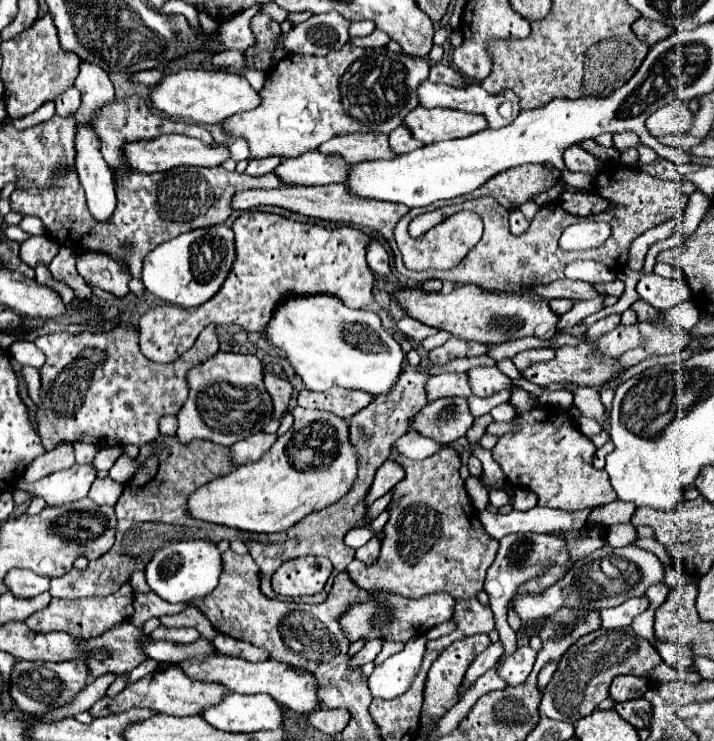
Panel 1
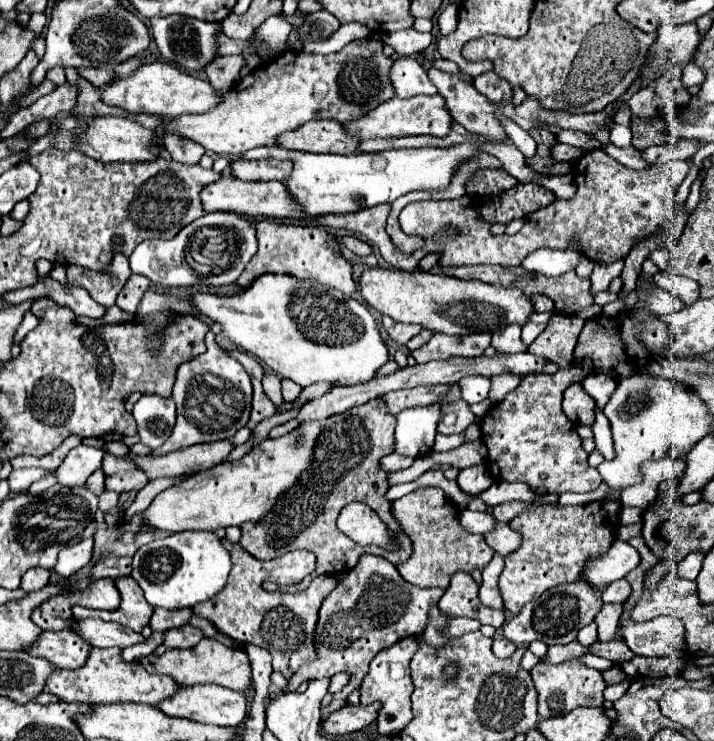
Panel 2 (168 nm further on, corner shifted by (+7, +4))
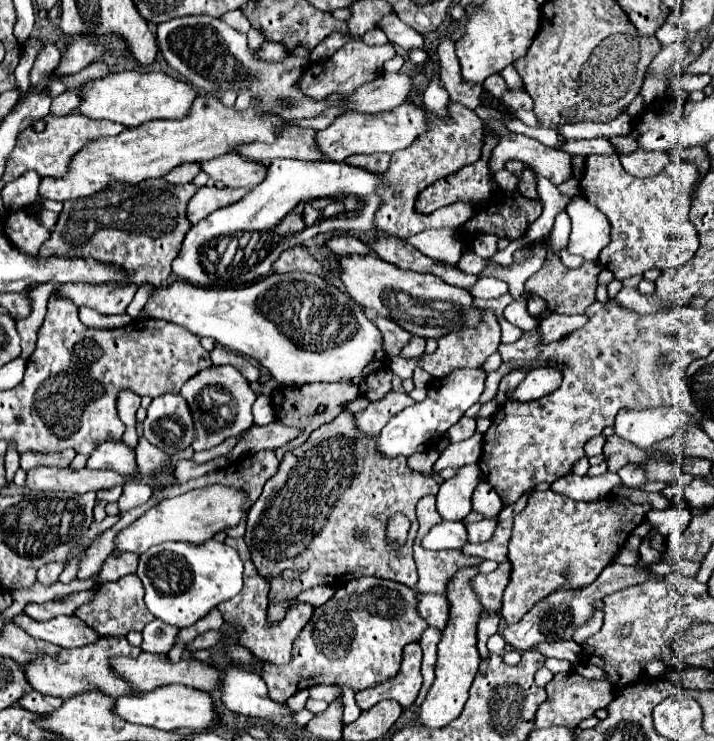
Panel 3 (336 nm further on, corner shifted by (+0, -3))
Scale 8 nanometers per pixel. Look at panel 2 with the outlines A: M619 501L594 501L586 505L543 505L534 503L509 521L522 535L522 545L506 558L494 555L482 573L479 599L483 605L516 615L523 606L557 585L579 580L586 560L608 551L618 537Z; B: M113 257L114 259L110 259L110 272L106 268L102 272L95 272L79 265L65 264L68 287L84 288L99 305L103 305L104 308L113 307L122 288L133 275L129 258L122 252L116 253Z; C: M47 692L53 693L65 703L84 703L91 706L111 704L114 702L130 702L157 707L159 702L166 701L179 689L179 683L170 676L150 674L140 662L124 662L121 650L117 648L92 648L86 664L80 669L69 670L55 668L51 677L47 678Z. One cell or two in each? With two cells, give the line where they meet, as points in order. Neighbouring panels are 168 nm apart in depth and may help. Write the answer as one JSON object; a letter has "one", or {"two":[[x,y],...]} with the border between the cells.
{"A":{"two":[[505,558],[503,568],[497,580],[497,587],[505,608]]},"B":"one","C":"one"}

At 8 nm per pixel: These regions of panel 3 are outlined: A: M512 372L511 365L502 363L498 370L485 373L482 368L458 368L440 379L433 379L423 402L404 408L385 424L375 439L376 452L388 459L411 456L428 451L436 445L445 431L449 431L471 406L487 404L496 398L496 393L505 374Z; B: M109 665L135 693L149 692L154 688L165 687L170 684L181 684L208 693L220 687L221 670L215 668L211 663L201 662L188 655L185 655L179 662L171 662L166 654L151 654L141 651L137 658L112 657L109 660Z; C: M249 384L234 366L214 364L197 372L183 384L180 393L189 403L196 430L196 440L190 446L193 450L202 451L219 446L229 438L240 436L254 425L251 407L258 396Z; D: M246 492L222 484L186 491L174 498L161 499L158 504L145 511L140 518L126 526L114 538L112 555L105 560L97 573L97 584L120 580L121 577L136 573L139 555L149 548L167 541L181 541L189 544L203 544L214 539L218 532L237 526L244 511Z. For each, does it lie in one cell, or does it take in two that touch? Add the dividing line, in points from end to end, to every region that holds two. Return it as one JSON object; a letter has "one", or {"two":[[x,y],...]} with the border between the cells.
{"A":{"two":[[487,374],[482,383],[483,389],[478,398],[479,402]]},"B":"one","C":"one","D":{"two":[[139,554],[127,551],[112,555]]}}

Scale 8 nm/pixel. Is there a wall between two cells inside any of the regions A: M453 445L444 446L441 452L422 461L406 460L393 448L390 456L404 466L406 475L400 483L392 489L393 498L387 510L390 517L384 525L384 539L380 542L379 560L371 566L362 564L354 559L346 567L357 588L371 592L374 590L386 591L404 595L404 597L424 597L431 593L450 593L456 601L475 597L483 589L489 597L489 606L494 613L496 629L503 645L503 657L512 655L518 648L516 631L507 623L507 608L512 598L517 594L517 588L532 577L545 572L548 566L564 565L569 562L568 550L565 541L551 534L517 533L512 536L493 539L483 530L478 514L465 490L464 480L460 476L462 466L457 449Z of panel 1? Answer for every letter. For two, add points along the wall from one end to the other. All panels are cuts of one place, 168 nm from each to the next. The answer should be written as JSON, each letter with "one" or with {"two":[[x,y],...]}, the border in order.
{"A":{"two":[[499,540],[493,561],[486,572],[483,588]]}}

